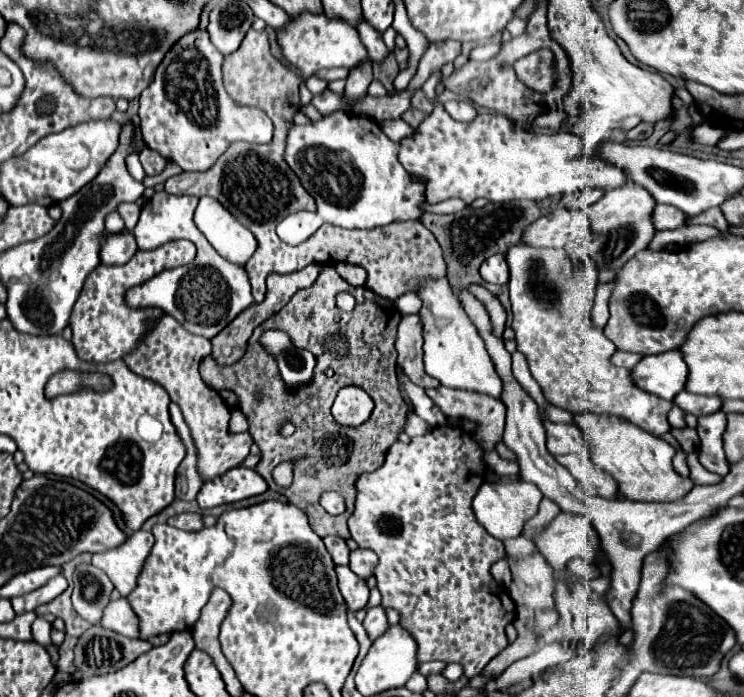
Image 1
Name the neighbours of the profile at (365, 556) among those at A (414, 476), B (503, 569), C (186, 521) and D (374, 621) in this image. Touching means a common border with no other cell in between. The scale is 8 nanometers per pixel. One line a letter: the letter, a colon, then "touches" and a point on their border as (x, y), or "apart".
A: touches (376, 555)
B: apart
C: apart
D: apart

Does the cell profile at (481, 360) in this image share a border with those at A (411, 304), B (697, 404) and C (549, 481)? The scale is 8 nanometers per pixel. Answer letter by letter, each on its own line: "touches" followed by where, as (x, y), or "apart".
A: touches (422, 302)
B: apart
C: touches (480, 337)

